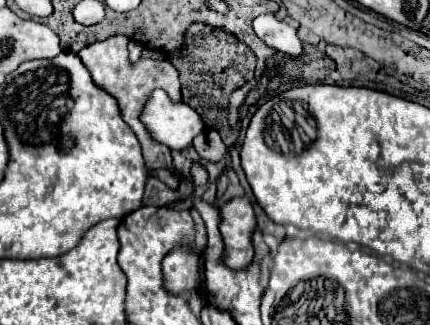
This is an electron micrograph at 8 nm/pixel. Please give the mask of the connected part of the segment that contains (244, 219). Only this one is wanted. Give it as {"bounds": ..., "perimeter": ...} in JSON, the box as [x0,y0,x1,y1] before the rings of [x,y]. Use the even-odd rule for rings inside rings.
{"bounds":[219,197,257,271],"perimeter":[[[233,197],[219,207],[219,233],[225,245],[223,263],[241,271],[253,263],[255,249],[251,237],[257,229],[253,205],[247,197]]]}

